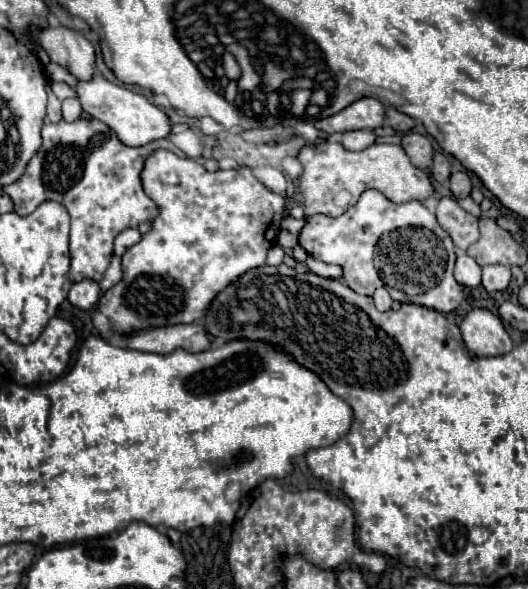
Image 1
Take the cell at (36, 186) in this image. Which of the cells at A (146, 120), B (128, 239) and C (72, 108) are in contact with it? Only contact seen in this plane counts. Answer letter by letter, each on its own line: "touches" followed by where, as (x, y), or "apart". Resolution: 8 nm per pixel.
A: touches (118, 137)
B: touches (118, 234)
C: touches (73, 120)

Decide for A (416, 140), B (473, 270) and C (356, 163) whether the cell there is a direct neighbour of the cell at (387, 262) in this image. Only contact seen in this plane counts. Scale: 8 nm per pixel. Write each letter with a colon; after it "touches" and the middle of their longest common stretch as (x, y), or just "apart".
A: apart
B: touches (454, 275)
C: touches (358, 199)

